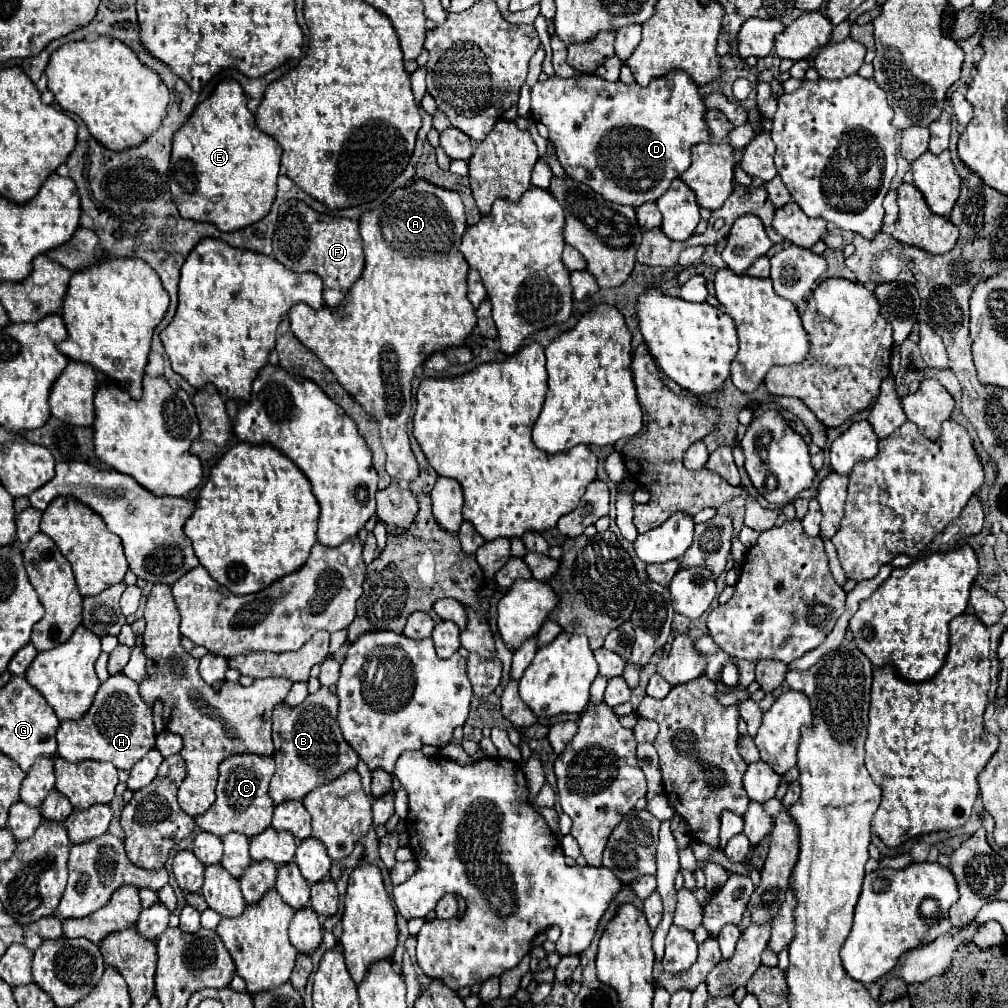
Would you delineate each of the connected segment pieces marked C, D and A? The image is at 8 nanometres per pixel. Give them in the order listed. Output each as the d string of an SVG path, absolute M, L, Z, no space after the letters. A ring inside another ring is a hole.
M237 754L229 756L219 766L219 784L217 784L217 800L213 806L193 816L195 824L211 832L215 836L225 836L229 832L241 832L245 836L261 834L269 824L273 816L273 800L269 800L267 788L269 780L275 772L275 758L273 756L257 756L257 754Z
M669 72L667 76L653 78L645 88L635 82L607 82L597 74L573 78L551 76L531 88L531 112L537 122L549 128L549 140L555 144L557 158L571 178L591 186L609 202L629 204L633 208L663 196L671 180L689 168L691 146L709 140L709 128L703 118L703 96L685 72Z
M415 180L411 186L397 188L387 204L367 210L359 220L365 268L363 276L349 288L341 308L309 308L295 304L289 310L293 334L335 374L339 384L379 422L381 444L387 452L387 474L393 480L415 480L419 476L417 460L409 446L407 420L411 412L411 380L415 368L433 352L447 346L459 346L471 334L477 316L467 300L469 264L459 244L465 232L465 208L457 192L445 192L427 180Z

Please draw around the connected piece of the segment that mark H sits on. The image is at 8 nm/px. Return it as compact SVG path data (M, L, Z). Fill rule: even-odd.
M123 672L109 676L101 682L95 702L81 720L63 720L57 730L57 754L69 762L99 760L111 762L117 768L131 770L155 746L153 706L139 694L139 684L127 678Z

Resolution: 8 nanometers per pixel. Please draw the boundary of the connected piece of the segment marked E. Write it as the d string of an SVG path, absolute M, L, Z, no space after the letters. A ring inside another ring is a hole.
M227 78L193 110L173 138L169 166L173 202L183 218L213 222L223 232L241 230L267 216L277 192L279 158L281 146L257 128L243 88Z

